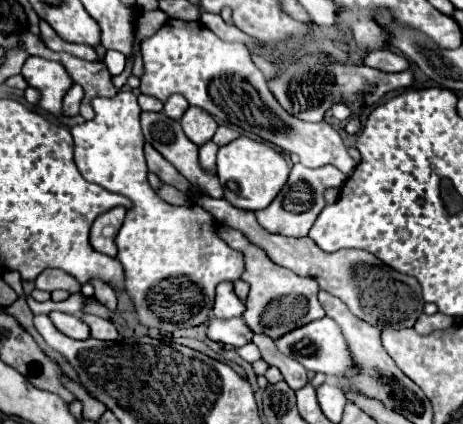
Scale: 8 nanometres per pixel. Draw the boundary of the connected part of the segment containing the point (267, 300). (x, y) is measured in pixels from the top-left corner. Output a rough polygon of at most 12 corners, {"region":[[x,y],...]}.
{"region":[[240,231],[244,321],[272,339],[324,317],[314,279],[280,267]]}

